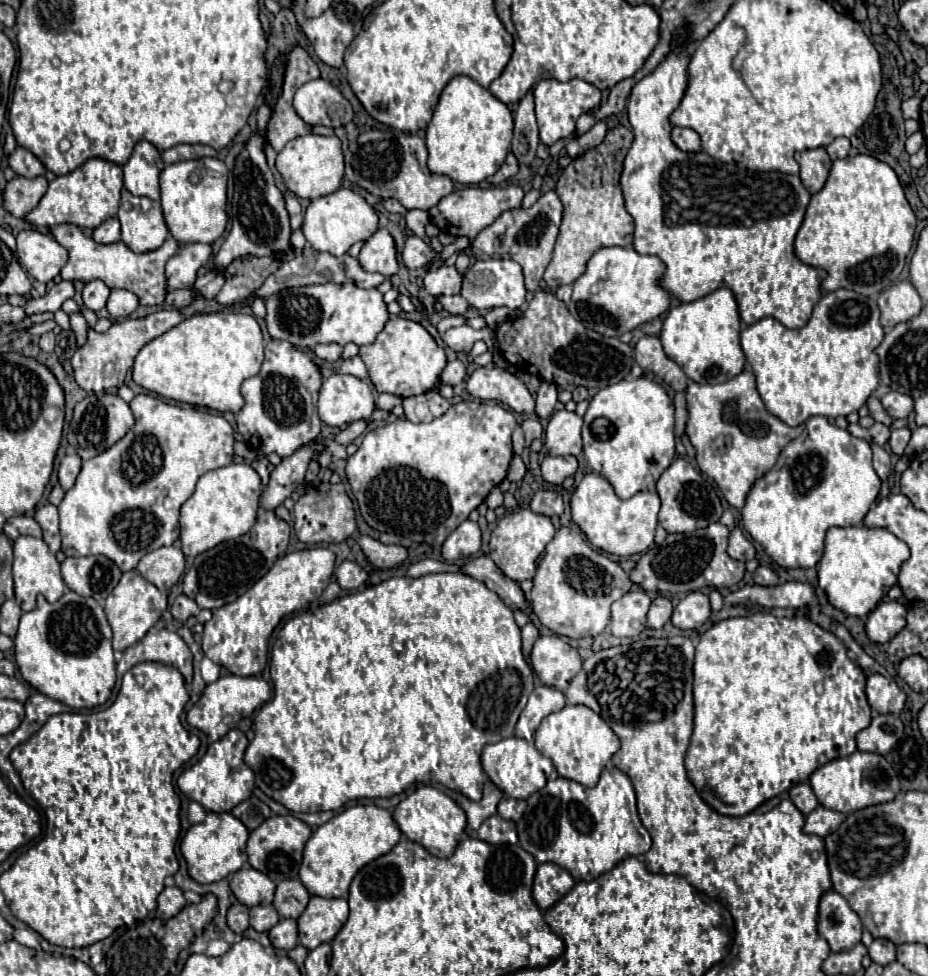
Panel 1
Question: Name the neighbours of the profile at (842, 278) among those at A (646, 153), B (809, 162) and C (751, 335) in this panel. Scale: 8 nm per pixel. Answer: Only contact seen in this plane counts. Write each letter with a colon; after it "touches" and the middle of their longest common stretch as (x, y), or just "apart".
A: touches (799, 258)
B: touches (826, 181)
C: touches (851, 290)

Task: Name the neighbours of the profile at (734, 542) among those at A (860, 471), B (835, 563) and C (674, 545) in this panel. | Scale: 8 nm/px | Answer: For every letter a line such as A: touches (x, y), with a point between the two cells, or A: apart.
A: touches (747, 534)
B: apart
C: touches (727, 551)

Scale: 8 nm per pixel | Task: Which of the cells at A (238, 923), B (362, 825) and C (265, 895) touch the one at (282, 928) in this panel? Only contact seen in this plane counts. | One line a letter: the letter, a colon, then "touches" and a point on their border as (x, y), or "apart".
A: apart
B: apart
C: apart

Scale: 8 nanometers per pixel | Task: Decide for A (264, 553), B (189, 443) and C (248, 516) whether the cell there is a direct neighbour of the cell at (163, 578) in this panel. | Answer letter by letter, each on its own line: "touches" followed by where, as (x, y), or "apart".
A: touches (184, 573)
B: touches (154, 550)
C: touches (182, 551)

